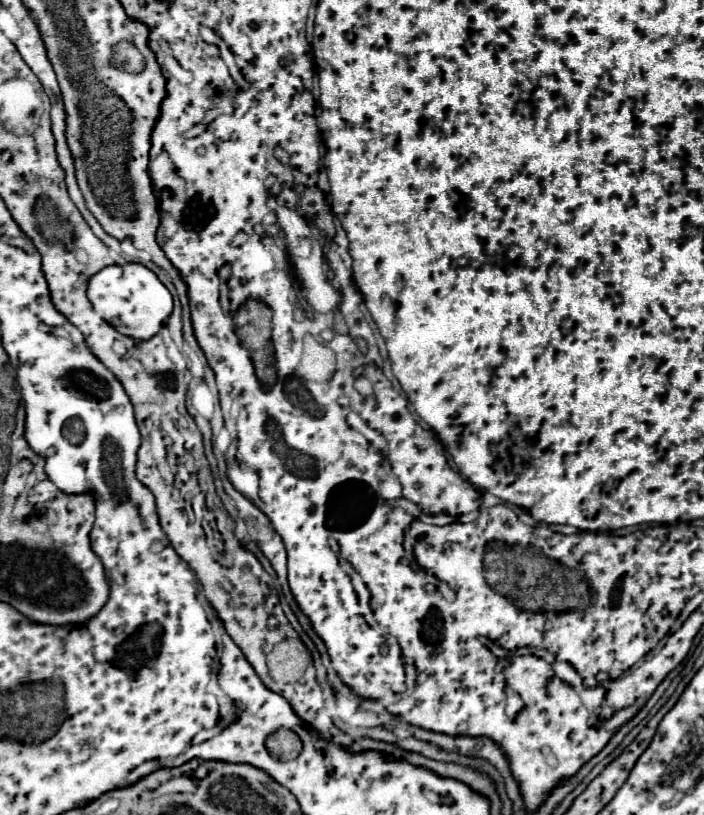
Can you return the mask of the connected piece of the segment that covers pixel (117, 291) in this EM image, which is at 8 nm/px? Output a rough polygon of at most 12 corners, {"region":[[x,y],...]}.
{"region":[[142,263],[110,265],[88,281],[100,317],[136,341],[174,307]]}

